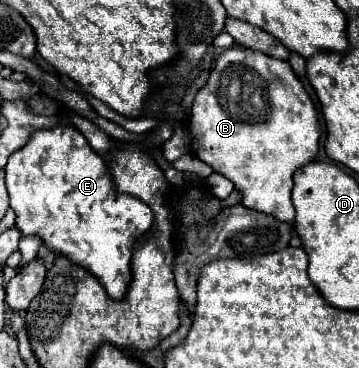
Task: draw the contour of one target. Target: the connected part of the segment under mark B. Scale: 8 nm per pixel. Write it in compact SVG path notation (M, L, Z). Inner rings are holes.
M230 47L218 59L214 69L210 71L208 83L196 93L192 115L188 123L188 131L192 135L192 153L208 163L216 173L224 175L234 183L238 191L242 191L242 203L262 213L278 215L280 221L294 223L294 207L292 207L292 175L298 167L314 161L318 153L320 127L314 103L310 101L306 89L294 75L288 61L278 61L260 51L252 51L246 47ZM262 93L266 101L266 109L270 115L252 115L252 95Z

